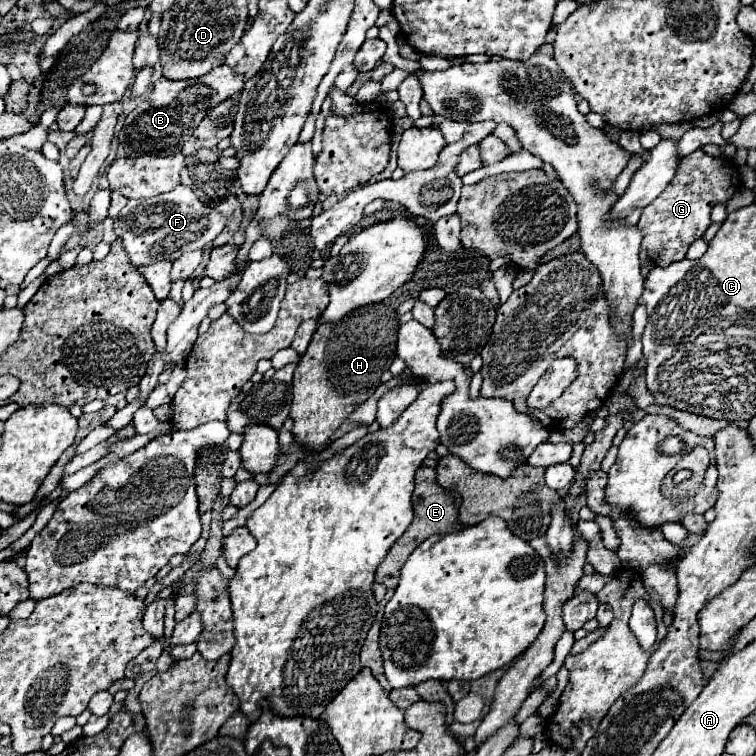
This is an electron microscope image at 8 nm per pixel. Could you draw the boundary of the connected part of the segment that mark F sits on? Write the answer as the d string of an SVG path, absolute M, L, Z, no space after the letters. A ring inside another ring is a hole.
M179 186L169 194L155 196L153 200L129 200L115 220L115 234L123 240L135 266L153 264L161 258L173 262L183 252L205 248L217 238L217 234L221 234L221 230L225 230L225 216L199 200L189 186Z

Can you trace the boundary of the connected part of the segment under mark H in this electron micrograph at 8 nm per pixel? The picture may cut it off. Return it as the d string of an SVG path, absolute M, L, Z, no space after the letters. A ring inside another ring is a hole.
M377 302L377 304L369 304L363 306L351 314L347 314L345 318L341 318L341 322L333 322L333 324L319 324L313 340L307 348L307 352L301 356L295 376L293 376L293 402L291 402L291 418L295 420L293 424L293 436L297 438L297 442L301 446L307 448L321 448L325 446L325 442L329 442L331 434L343 424L343 420L359 406L363 404L381 384L381 374L385 370L389 370L397 348L397 330L399 330L399 316L395 312L395 308Z

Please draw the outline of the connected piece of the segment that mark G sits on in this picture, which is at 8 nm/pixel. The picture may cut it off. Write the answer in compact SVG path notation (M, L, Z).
M695 150L681 160L681 168L673 182L663 190L649 206L643 208L639 230L643 232L643 250L657 266L669 266L685 258L687 248L705 234L711 224L711 208L719 202L727 202L737 186L737 166L721 156L709 156L703 150Z

